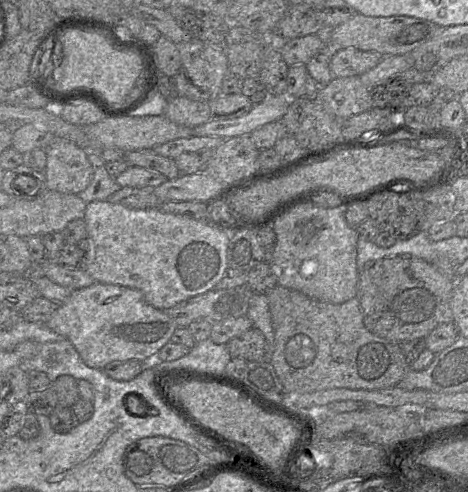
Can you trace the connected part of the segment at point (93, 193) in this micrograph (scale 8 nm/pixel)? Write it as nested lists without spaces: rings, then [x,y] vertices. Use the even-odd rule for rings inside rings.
[[[88,151],[88,158],[93,168],[93,178],[89,186],[78,195],[86,204],[107,200],[121,187],[109,175],[105,167],[106,162],[99,151]]]

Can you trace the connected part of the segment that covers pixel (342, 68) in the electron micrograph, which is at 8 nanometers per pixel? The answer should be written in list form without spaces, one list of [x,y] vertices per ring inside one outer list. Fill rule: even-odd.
[[[341,48],[330,59],[330,69],[334,77],[360,76],[374,68],[383,57],[375,51]]]

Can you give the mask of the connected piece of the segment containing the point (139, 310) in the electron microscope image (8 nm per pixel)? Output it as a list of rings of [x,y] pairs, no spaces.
[[[95,282],[93,285],[72,290],[67,300],[59,303],[51,318],[45,323],[51,330],[67,338],[79,353],[83,362],[96,369],[103,369],[113,361],[139,360],[151,362],[159,350],[171,340],[177,324],[165,311],[148,304],[143,293],[134,288],[116,284]]]

